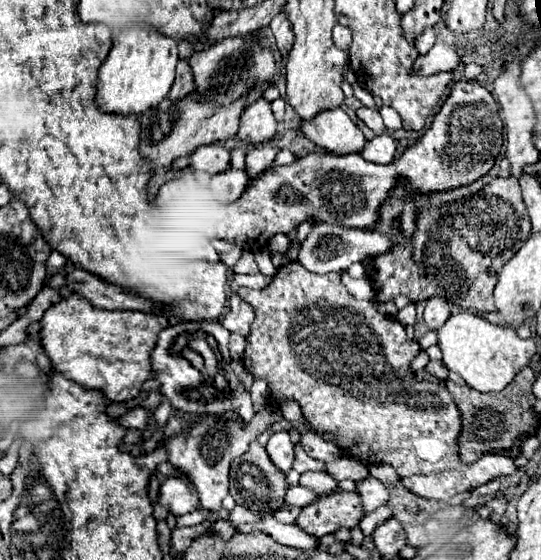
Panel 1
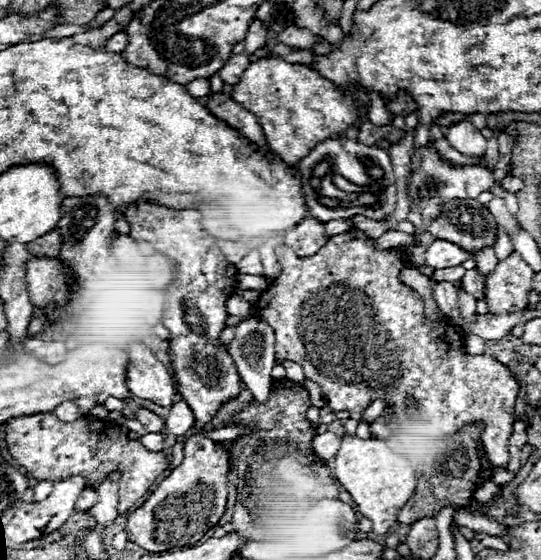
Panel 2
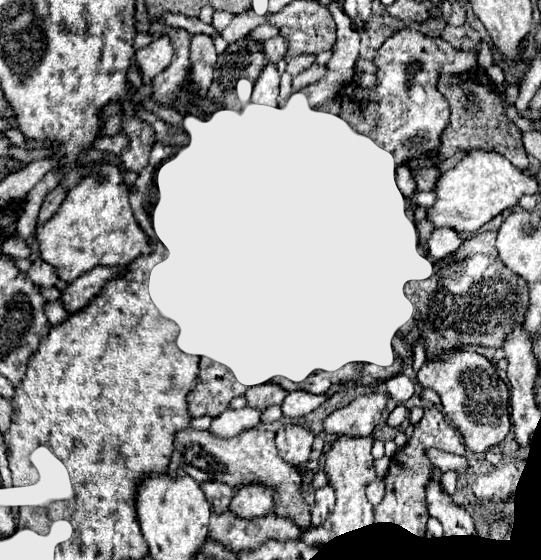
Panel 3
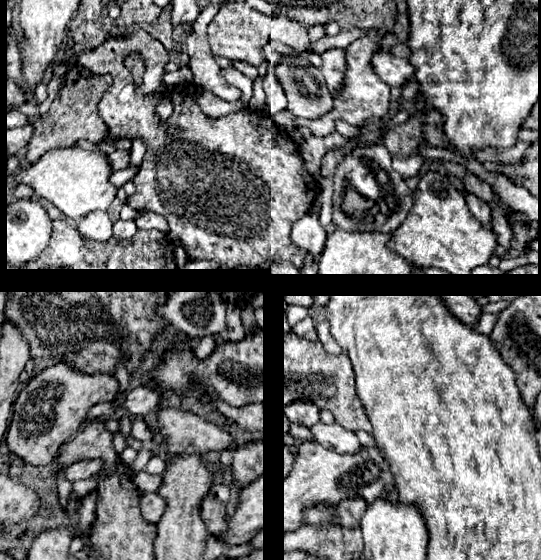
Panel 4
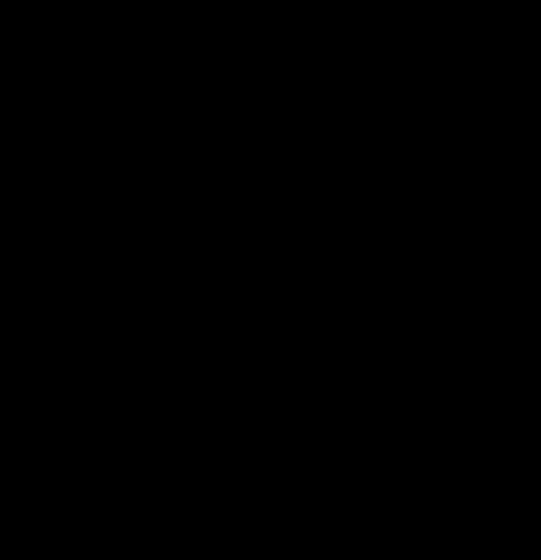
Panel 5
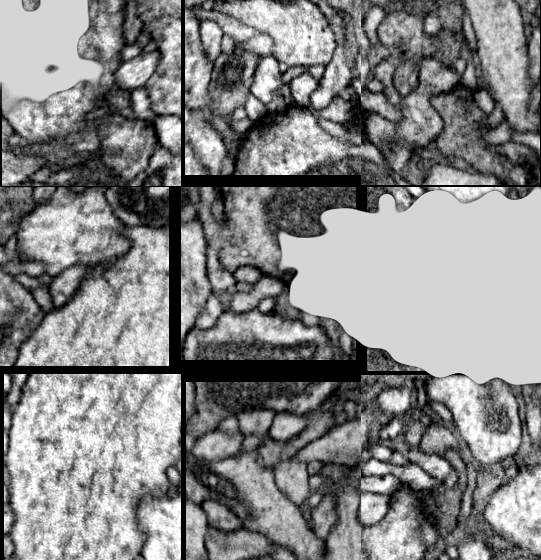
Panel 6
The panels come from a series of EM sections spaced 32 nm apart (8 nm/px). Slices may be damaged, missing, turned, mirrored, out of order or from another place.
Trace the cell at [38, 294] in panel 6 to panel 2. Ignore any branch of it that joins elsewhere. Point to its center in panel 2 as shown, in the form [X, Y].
[199, 88]

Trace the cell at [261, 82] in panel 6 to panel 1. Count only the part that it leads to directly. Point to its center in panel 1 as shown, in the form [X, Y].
[280, 449]

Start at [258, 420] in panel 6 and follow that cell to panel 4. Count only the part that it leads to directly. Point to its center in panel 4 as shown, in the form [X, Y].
[305, 414]

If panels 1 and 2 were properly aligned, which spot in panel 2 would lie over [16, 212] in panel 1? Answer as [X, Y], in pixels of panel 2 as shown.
[137, 58]

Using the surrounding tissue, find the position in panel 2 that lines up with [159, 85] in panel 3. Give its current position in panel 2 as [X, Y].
[440, 143]

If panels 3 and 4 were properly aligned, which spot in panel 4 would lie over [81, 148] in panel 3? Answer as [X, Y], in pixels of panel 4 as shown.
[457, 157]

